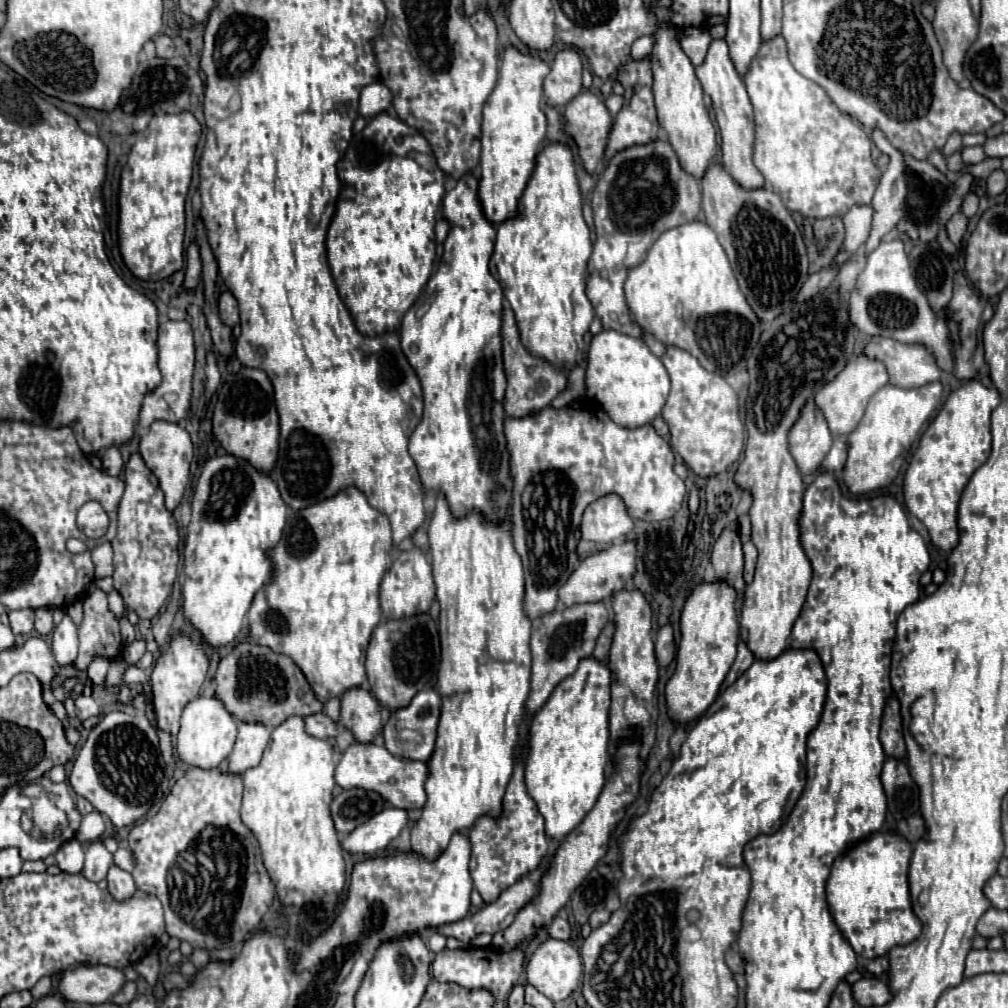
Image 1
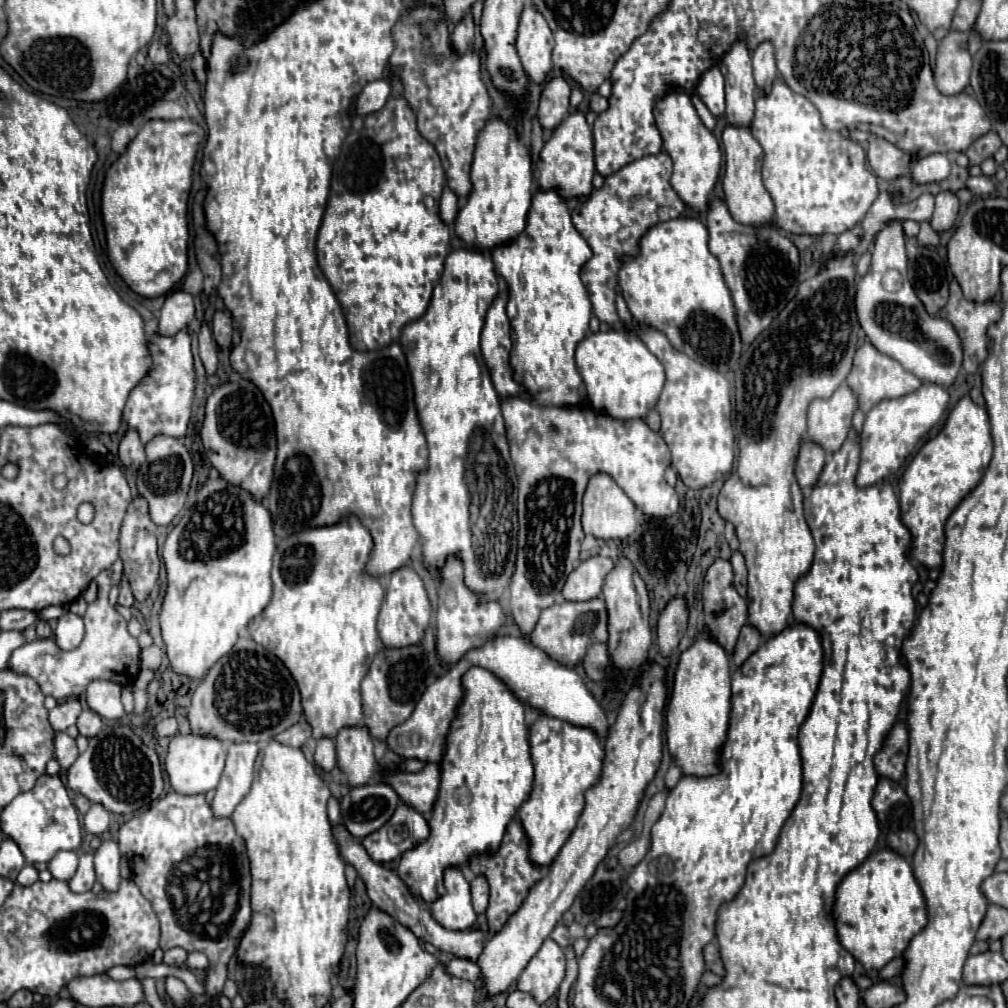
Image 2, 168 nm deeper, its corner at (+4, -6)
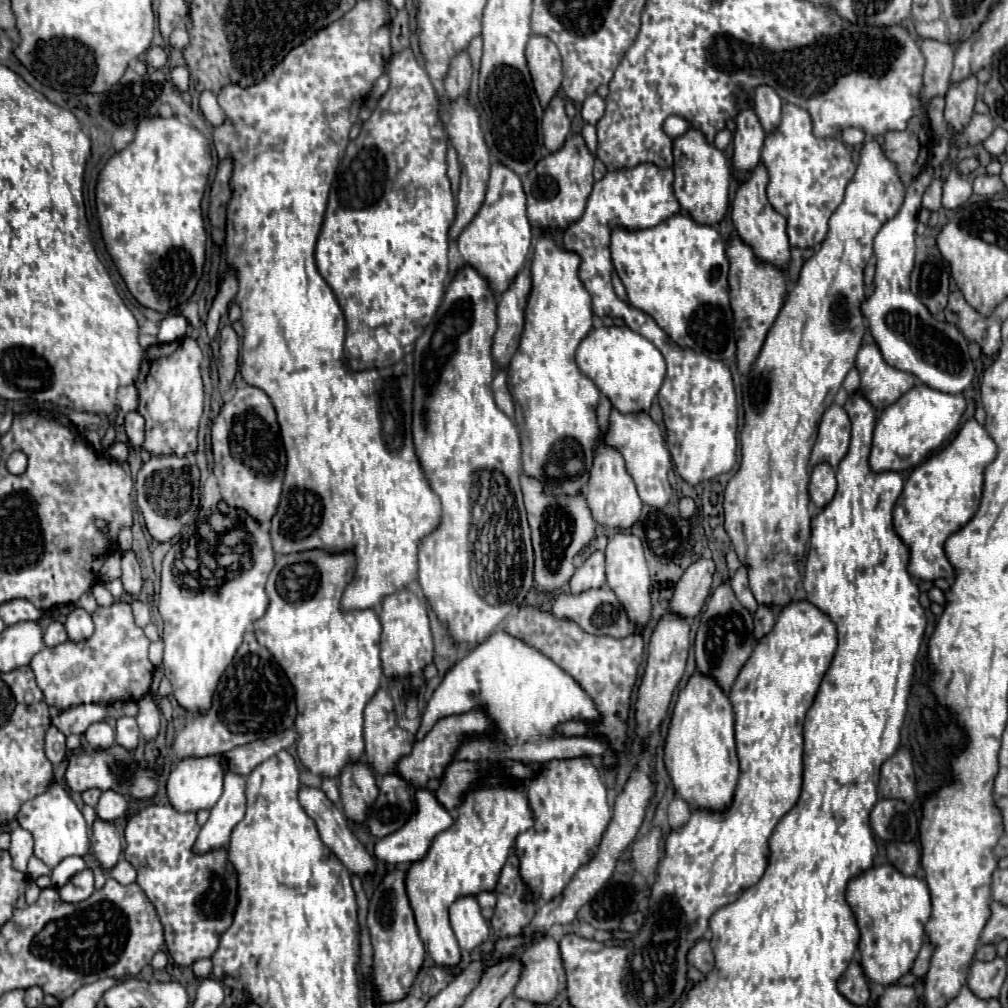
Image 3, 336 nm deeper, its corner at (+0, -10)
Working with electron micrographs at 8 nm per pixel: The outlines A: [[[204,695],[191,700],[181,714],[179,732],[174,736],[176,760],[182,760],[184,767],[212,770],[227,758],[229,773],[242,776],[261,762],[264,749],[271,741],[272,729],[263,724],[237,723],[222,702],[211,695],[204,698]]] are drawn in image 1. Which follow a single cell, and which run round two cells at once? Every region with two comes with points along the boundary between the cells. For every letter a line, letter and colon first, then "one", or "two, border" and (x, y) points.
A: two, border (237, 723), (235, 741), (227, 757)

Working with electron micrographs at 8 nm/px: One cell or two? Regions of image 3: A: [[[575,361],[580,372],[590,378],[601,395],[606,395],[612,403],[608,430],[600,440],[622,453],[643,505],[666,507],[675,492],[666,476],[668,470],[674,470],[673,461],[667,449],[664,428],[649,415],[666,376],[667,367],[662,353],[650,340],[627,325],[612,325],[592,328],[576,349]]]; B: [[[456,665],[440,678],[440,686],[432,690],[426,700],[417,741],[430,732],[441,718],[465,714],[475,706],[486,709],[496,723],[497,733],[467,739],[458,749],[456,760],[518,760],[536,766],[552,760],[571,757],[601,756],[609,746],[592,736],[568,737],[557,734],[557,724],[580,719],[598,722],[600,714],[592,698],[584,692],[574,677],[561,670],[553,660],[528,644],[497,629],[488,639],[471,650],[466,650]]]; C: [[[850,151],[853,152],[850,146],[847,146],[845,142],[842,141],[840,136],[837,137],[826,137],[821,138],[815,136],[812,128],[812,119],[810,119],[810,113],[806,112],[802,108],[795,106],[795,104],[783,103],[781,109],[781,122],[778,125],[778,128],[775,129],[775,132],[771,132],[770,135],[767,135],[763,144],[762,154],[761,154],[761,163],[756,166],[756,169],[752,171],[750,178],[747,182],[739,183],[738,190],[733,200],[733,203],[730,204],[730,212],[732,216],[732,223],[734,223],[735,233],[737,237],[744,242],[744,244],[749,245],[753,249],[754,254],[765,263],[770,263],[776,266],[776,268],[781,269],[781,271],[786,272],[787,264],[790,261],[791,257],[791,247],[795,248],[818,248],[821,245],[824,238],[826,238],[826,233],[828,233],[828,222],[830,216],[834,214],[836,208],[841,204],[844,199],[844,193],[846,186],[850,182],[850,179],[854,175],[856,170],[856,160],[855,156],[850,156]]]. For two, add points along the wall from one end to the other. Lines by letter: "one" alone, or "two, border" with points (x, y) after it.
A: two, border (613, 408), (615, 407), (625, 413), (641, 410), (648, 413)
B: one
C: two, border (761, 162), (768, 177), (766, 197), (769, 203), (786, 220), (786, 235), (791, 246)

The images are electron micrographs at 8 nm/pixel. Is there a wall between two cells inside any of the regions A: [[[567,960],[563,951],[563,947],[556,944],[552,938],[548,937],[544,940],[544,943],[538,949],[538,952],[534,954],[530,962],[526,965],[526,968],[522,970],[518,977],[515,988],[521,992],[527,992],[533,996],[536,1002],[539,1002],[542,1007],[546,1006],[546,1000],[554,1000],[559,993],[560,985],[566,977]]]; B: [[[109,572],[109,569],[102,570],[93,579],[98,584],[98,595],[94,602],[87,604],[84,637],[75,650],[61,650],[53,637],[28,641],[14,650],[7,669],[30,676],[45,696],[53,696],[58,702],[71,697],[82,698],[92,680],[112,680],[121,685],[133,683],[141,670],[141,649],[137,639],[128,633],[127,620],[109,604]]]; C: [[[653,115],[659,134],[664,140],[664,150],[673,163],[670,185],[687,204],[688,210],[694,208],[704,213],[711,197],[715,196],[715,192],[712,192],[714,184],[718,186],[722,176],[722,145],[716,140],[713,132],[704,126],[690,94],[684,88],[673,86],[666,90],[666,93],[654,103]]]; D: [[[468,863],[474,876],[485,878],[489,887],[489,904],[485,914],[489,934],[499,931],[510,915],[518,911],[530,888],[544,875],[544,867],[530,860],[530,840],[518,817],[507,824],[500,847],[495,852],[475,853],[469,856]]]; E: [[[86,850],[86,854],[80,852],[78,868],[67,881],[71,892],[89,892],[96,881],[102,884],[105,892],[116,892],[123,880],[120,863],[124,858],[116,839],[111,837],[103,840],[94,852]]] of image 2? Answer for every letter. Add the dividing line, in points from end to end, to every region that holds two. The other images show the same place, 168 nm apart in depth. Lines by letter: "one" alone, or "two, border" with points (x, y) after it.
A: one
B: one
C: one
D: one
E: two, border (94, 852), (93, 867), (97, 880)

